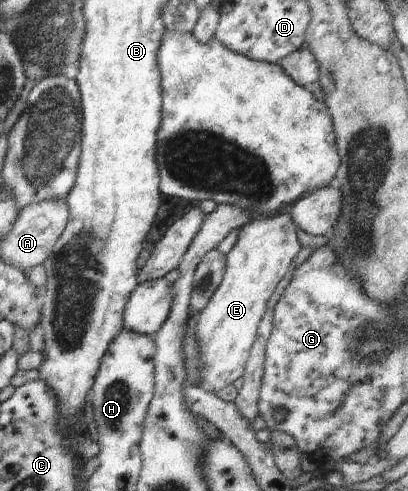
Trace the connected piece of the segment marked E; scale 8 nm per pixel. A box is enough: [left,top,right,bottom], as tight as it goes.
[195,208,302,393]

